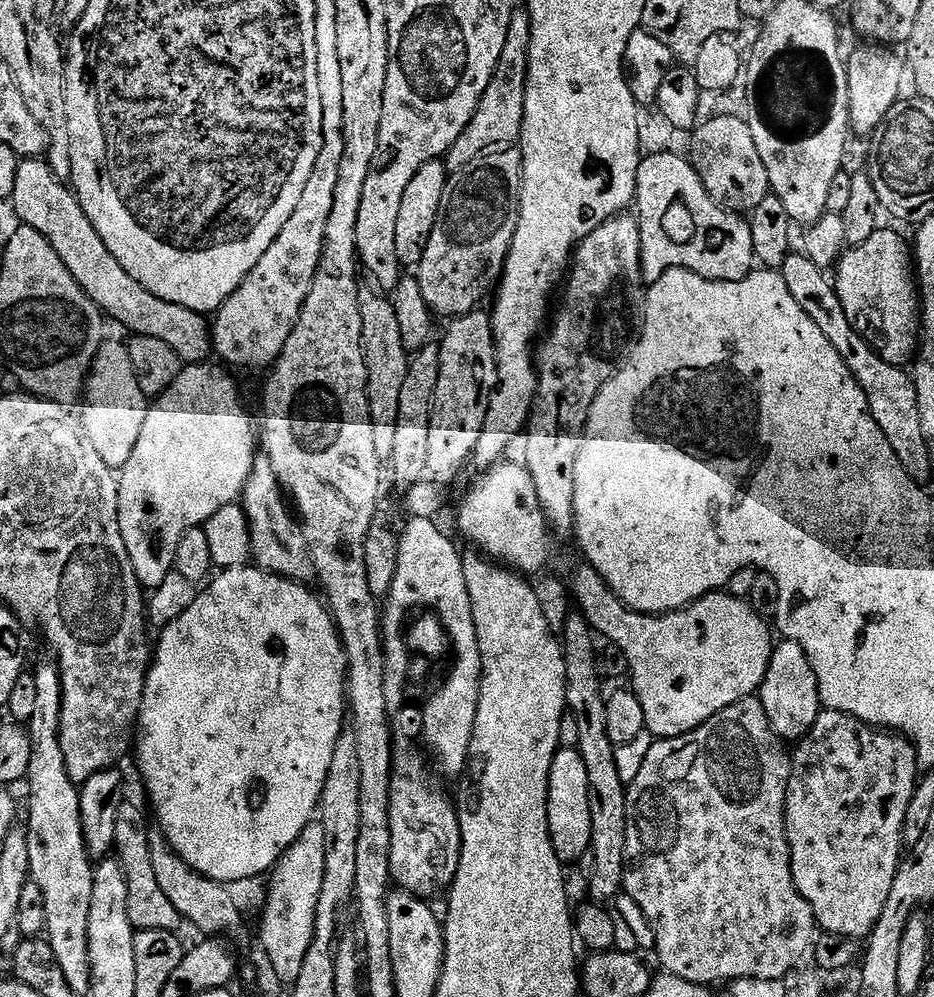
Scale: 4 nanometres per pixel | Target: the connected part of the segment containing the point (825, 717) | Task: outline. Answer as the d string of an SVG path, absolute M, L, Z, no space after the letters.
M824 710L812 729L795 745L796 753L791 753L792 769L784 790L782 832L788 842L792 887L808 905L815 923L820 923L832 936L853 936L863 941L872 933L886 906L901 855L900 831L912 804L918 773L915 749L906 744L904 748L903 743L905 741L895 735L861 727L843 712Z

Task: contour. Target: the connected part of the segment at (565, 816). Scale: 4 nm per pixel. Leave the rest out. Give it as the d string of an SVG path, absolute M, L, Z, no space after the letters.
M557 751L548 775L548 837L561 865L568 866L583 858L591 842L591 808L588 801L587 766L579 751Z

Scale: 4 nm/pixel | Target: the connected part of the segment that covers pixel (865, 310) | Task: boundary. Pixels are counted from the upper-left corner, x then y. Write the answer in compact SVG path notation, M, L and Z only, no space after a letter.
M878 230L870 238L866 238L866 242L849 247L840 256L834 272L836 272L836 280L834 278L836 296L853 331L868 343L876 355L889 362L895 361L895 356L903 354L903 344L908 340L904 332L912 332L915 328L917 331L918 328L918 284L910 267L910 248L908 252L903 238L898 233Z

